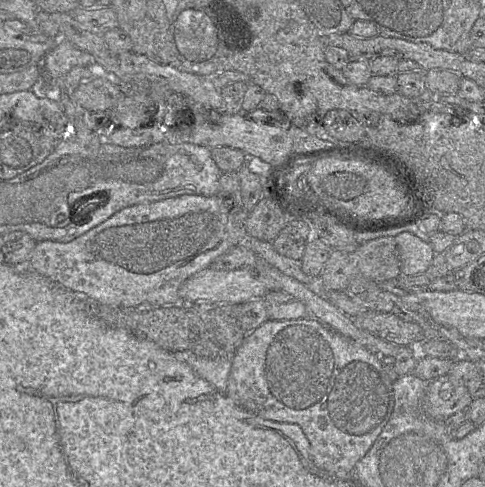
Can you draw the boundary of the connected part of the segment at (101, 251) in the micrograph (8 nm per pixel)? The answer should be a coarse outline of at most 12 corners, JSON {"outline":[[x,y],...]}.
{"outline":[[121,209],[28,265],[105,305],[180,303],[245,238],[242,209]]}

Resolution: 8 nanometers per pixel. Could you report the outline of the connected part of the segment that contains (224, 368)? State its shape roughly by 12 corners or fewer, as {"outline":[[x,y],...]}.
{"outline":[[234,355],[179,356],[198,376],[227,393]]}

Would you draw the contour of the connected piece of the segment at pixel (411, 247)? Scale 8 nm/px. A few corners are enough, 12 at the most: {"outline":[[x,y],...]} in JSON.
{"outline":[[404,232],[395,237],[402,275],[424,274],[435,252]]}

